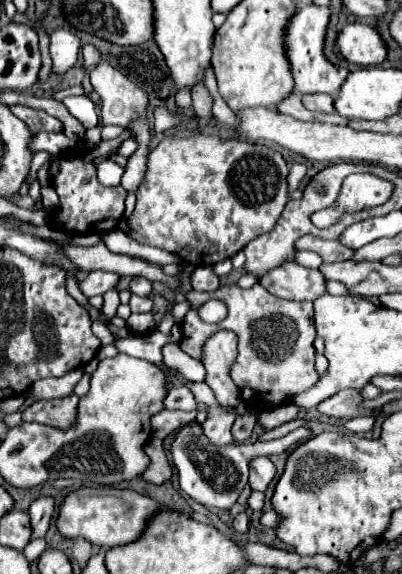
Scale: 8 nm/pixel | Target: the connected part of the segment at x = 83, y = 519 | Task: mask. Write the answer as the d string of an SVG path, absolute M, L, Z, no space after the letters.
M98 487L98 489L90 489L90 493L86 493L86 489L80 489L70 493L64 499L56 525L64 537L70 537L70 539L84 537L96 547L110 549L110 547L128 545L140 539L140 535L144 533L144 527L148 525L148 519L160 513L162 509L164 507L158 501L150 499L148 495L140 495L132 489Z

